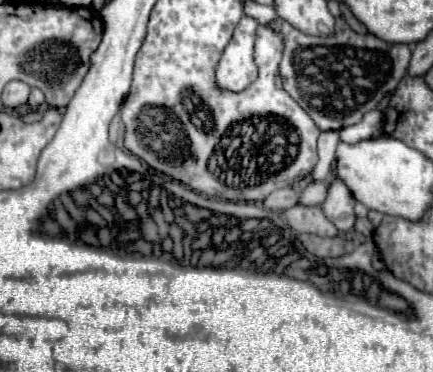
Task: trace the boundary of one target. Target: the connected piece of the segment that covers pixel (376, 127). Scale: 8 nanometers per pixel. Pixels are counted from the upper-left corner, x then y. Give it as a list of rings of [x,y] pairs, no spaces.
[[[373,110],[365,114],[365,118],[359,124],[341,128],[339,136],[341,136],[341,142],[347,142],[347,144],[357,144],[357,140],[369,140],[373,136],[383,136],[383,112]]]

